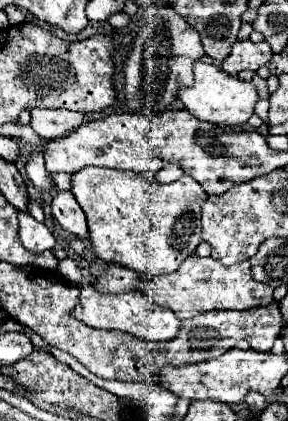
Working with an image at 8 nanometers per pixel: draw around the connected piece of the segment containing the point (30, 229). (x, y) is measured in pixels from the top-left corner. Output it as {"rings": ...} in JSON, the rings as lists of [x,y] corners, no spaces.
{"rings":[[[20,213],[18,215],[18,235],[20,235],[20,243],[32,251],[32,253],[44,253],[48,249],[54,249],[56,239],[52,237],[52,233],[48,231],[48,227],[44,223],[38,223],[30,213]]]}

